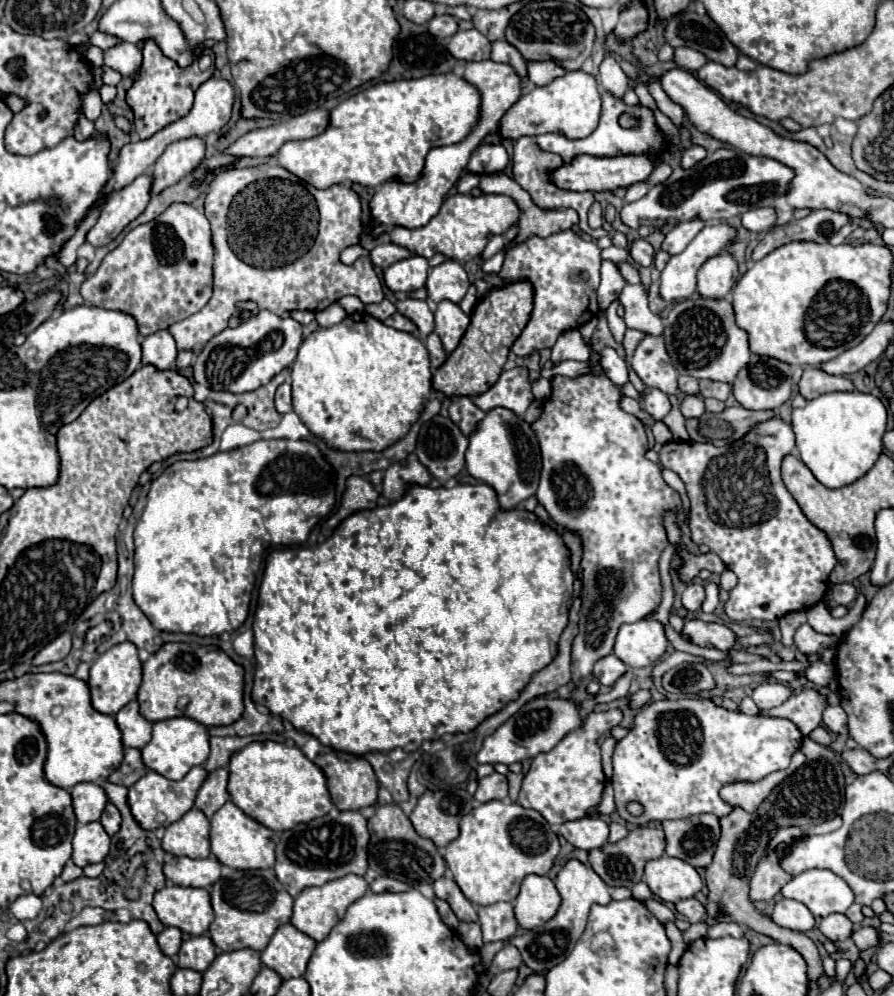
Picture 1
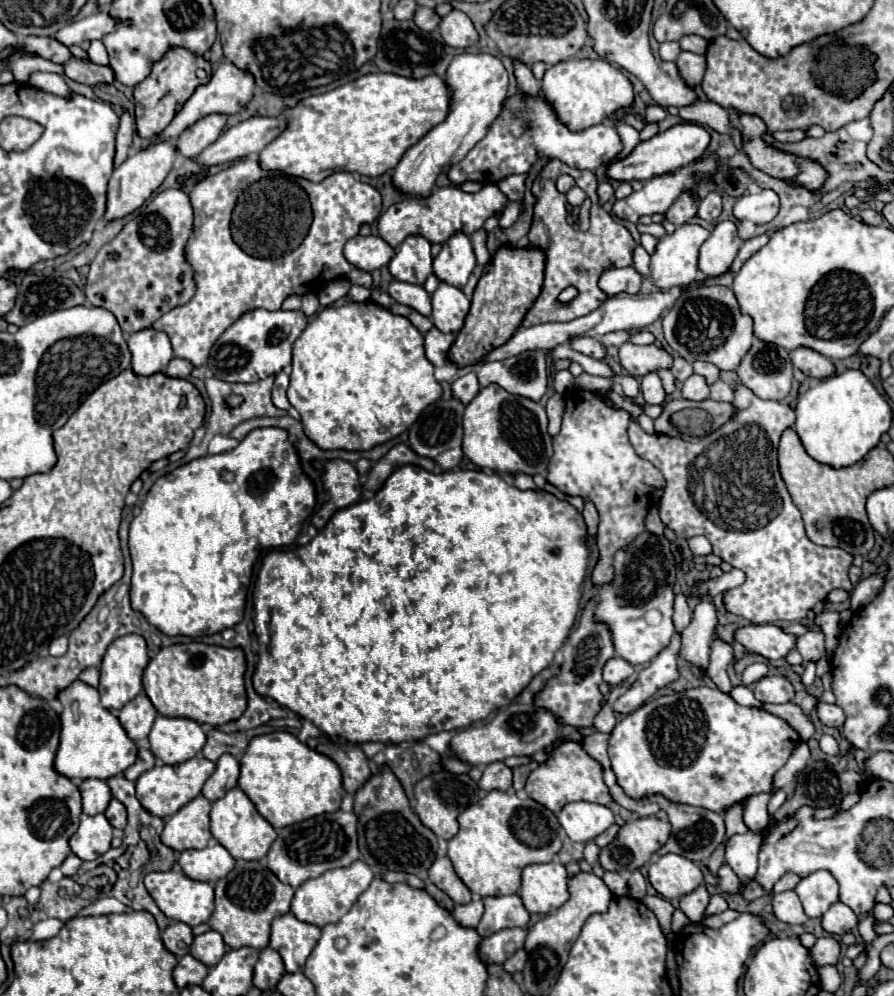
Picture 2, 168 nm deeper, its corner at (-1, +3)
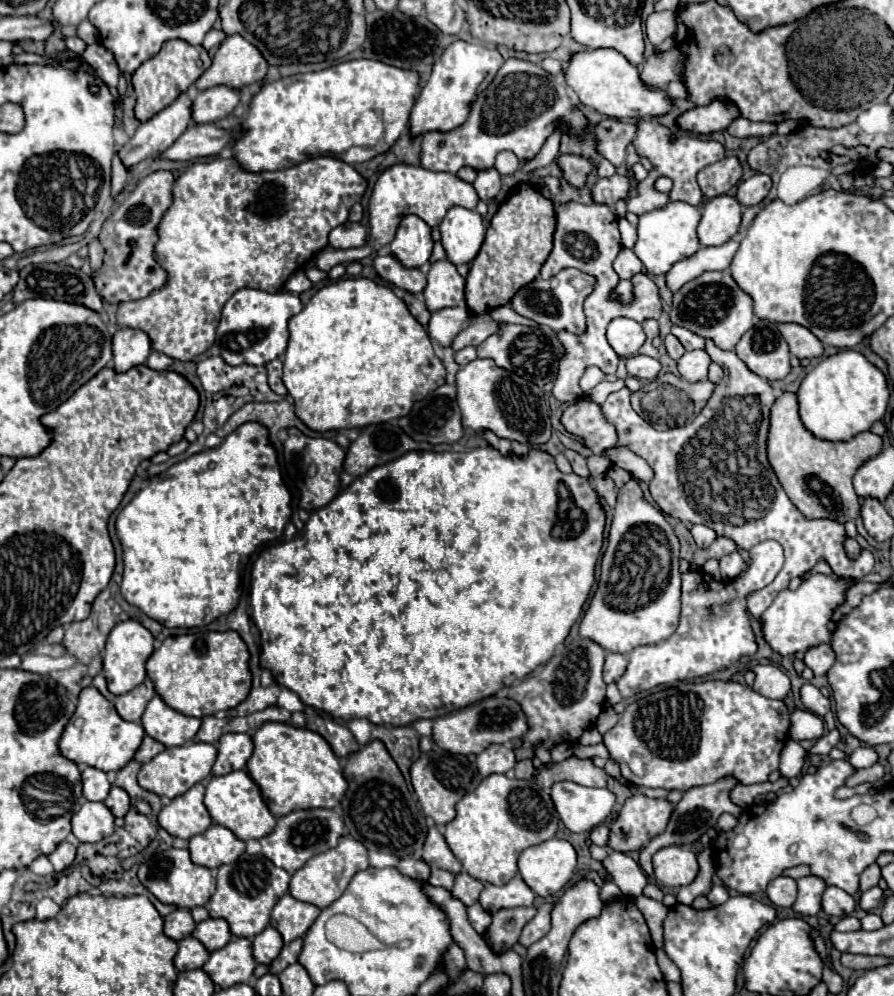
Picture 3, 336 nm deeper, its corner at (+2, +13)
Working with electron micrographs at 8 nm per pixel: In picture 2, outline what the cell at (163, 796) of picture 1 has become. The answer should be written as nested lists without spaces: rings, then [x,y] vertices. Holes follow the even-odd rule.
[[[193,757],[181,765],[155,765],[135,781],[137,799],[151,815],[157,815],[161,819],[171,817],[201,793],[203,783],[209,779],[213,771],[215,771],[215,763],[211,763],[205,757]]]

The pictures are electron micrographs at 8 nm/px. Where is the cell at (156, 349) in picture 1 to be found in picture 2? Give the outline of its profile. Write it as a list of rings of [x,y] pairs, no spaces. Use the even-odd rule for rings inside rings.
[[[145,329],[129,335],[131,367],[137,375],[153,375],[165,371],[167,363],[173,359],[173,349],[169,337],[163,331]]]

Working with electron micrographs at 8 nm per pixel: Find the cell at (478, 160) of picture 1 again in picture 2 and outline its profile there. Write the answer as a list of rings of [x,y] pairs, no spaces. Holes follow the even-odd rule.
[[[517,91],[503,103],[503,111],[489,127],[487,135],[467,153],[463,161],[459,161],[449,169],[449,179],[455,185],[461,185],[463,181],[479,181],[485,185],[485,183],[499,183],[507,175],[523,175],[525,141],[535,151],[535,159],[555,157],[567,163],[569,167],[589,169],[589,171],[595,171],[597,167],[613,161],[623,151],[623,143],[615,127],[599,123],[585,131],[571,133],[565,125],[557,121],[553,109],[549,107],[547,101],[543,101],[541,95],[537,99],[531,99],[531,97],[521,97],[521,93]],[[525,121],[529,121],[529,131],[525,131]]]

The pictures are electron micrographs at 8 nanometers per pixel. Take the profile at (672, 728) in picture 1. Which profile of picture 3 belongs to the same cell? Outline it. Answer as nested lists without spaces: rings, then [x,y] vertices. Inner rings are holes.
[[[734,681],[676,683],[664,691],[646,695],[626,707],[620,721],[604,735],[604,745],[620,763],[622,777],[636,785],[652,789],[688,791],[696,785],[714,783],[726,775],[734,775],[740,783],[762,783],[778,769],[778,759],[788,741],[790,711],[784,701],[768,699],[748,685]]]

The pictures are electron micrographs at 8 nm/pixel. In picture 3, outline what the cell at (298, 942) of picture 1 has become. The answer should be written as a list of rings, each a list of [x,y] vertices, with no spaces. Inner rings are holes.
[[[286,893],[272,909],[270,925],[280,931],[284,943],[290,943],[296,937],[302,937],[318,915],[320,909],[316,905],[298,901],[290,893]]]

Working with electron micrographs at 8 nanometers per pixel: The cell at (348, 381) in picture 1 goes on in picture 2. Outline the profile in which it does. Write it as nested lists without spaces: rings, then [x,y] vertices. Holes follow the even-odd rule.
[[[371,301],[365,303],[345,303],[341,307],[327,307],[323,309],[299,335],[299,339],[293,343],[293,371],[291,371],[291,385],[287,391],[289,403],[299,411],[301,423],[305,429],[305,435],[321,449],[349,449],[349,451],[367,451],[375,445],[383,445],[395,437],[399,437],[411,423],[415,423],[417,415],[431,403],[435,403],[441,397],[441,385],[433,377],[433,365],[425,357],[423,349],[423,335],[409,323],[409,319],[401,315],[393,315],[389,309],[383,309]]]

